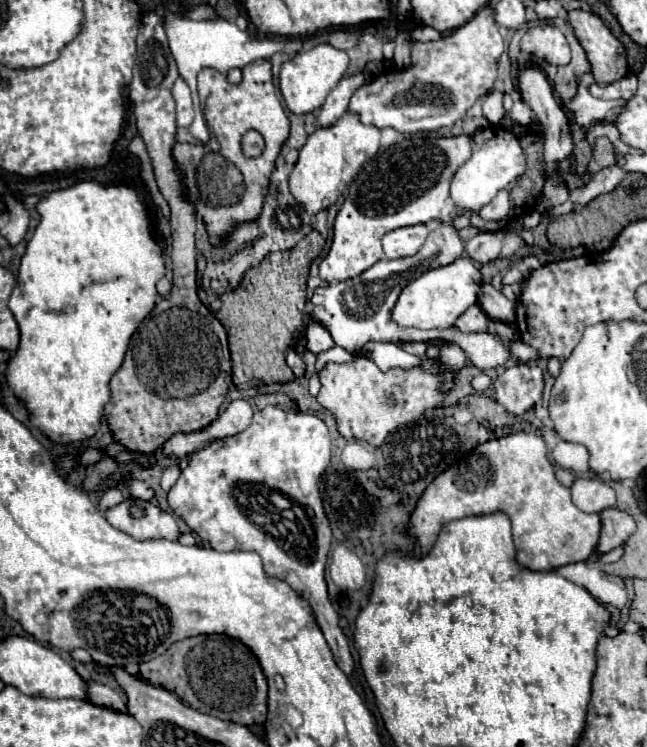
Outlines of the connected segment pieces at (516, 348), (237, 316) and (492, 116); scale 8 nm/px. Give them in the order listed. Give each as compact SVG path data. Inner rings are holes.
M521 340L510 341L508 343L508 347L510 347L510 355L512 358L517 360L518 362L528 362L530 360L536 361L538 357L540 357L540 353L534 349L534 347L530 347L530 345L526 345Z
M316 233L316 249L308 239L304 239L294 249L270 253L260 265L250 267L244 273L236 291L220 297L220 307L216 307L214 315L228 333L232 353L232 381L238 389L260 383L286 383L294 379L294 373L286 365L284 357L294 343L294 331L304 321L308 269L322 247L324 239Z
M492 91L488 97L484 97L482 101L482 111L484 111L484 117L490 121L490 123L500 123L500 119L504 117L504 107L502 107L502 93L500 91Z

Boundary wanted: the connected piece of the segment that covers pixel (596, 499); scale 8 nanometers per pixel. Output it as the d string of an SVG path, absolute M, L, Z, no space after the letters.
M576 479L572 485L572 501L584 513L600 513L616 505L616 493L610 485L598 479Z

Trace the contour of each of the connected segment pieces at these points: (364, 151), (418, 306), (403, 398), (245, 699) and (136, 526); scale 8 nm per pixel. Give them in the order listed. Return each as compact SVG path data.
M346 111L334 125L316 129L304 147L300 157L290 173L290 193L306 207L308 213L318 213L328 209L336 199L346 191L364 163L378 153L380 147L380 129L374 125L364 125L360 117L352 111Z
M458 257L454 263L426 271L412 283L408 283L400 297L398 303L392 311L392 319L398 325L404 327L418 327L418 329L446 329L452 327L454 321L470 307L476 305L478 301L478 291L480 291L480 271L474 267L472 259L468 257Z
M354 355L348 363L326 363L320 371L320 393L318 403L326 407L338 425L338 433L344 439L362 439L370 445L382 445L384 439L398 427L412 423L422 417L428 409L444 407L444 399L450 391L444 391L446 373L452 369L436 359L438 371L430 373L422 365L410 369L380 371L376 363L366 355Z
M198 635L178 641L164 655L142 663L140 675L152 685L164 687L170 693L176 691L184 703L200 713L252 727L266 721L268 709L268 683L260 667L254 671L254 659L254 653L238 639Z
M126 499L124 503L108 509L106 519L112 527L124 531L126 535L138 541L152 541L152 539L168 539L178 541L180 529L174 517L160 507L152 505L150 501L140 499Z

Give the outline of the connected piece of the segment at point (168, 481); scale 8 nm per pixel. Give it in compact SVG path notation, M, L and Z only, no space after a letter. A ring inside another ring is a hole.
M170 465L170 467L164 471L164 475L162 475L162 483L160 483L162 489L168 491L168 489L176 483L178 475L180 475L180 467L178 467L178 465Z

